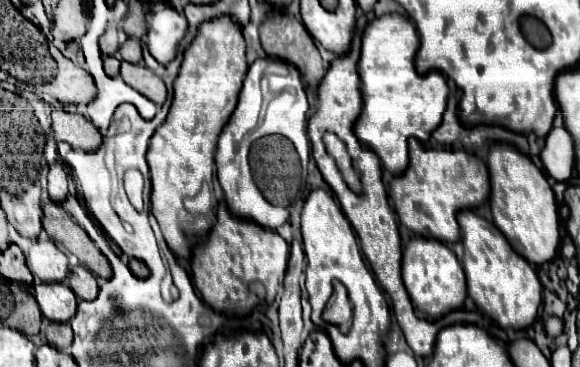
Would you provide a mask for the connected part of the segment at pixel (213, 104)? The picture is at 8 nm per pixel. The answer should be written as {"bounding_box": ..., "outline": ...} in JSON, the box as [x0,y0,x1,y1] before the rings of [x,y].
{"bounding_box":[147,17,249,261],"outline":[[[215,17],[215,21],[203,21],[203,25],[199,25],[199,33],[195,35],[191,45],[183,53],[183,63],[181,63],[179,75],[173,83],[175,93],[173,93],[173,103],[171,103],[169,115],[167,115],[165,123],[151,137],[149,151],[147,151],[147,163],[151,169],[151,183],[153,183],[151,213],[155,215],[159,227],[165,235],[165,241],[169,243],[169,247],[173,249],[173,253],[179,259],[187,261],[191,257],[193,241],[203,237],[213,225],[213,219],[215,219],[213,213],[197,215],[197,213],[191,213],[185,209],[185,205],[183,205],[185,185],[189,183],[189,179],[203,179],[203,181],[211,183],[213,173],[215,173],[217,137],[219,137],[223,125],[227,123],[229,115],[237,107],[237,97],[241,93],[247,69],[249,69],[247,43],[245,43],[241,27],[235,25],[235,21],[231,21],[231,17]]]}

